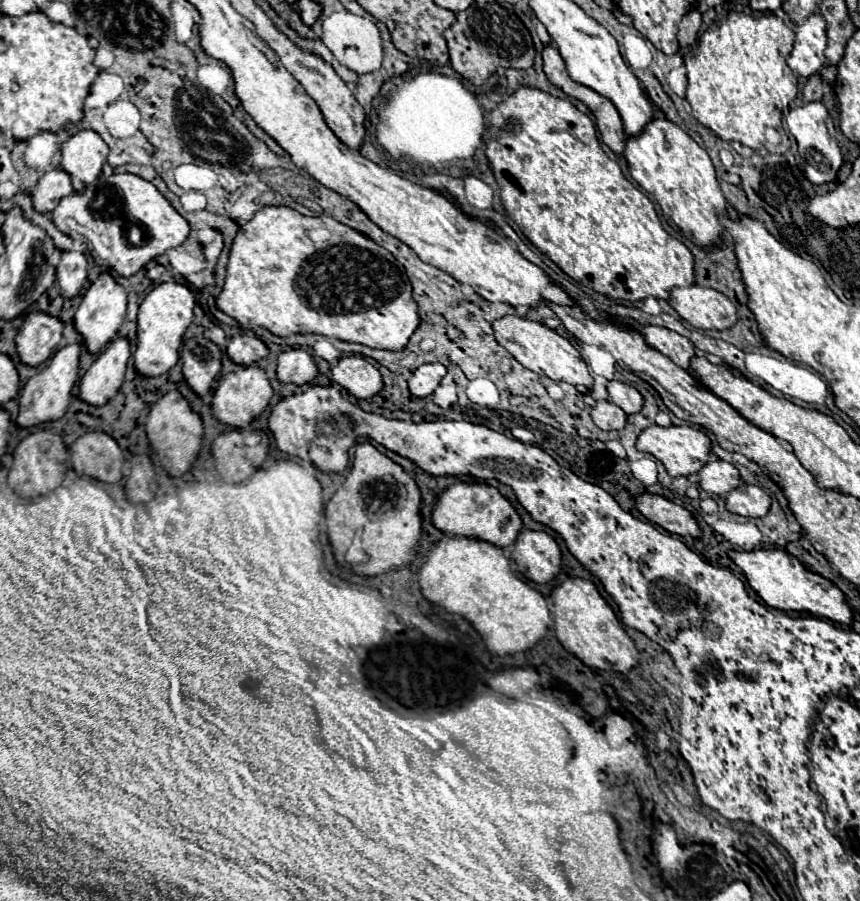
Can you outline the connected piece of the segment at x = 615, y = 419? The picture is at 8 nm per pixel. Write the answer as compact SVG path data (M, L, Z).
M608 400L596 402L590 408L590 416L592 416L594 424L602 430L620 430L620 428L624 428L624 422L626 422L624 410L620 410L616 404L612 404Z

